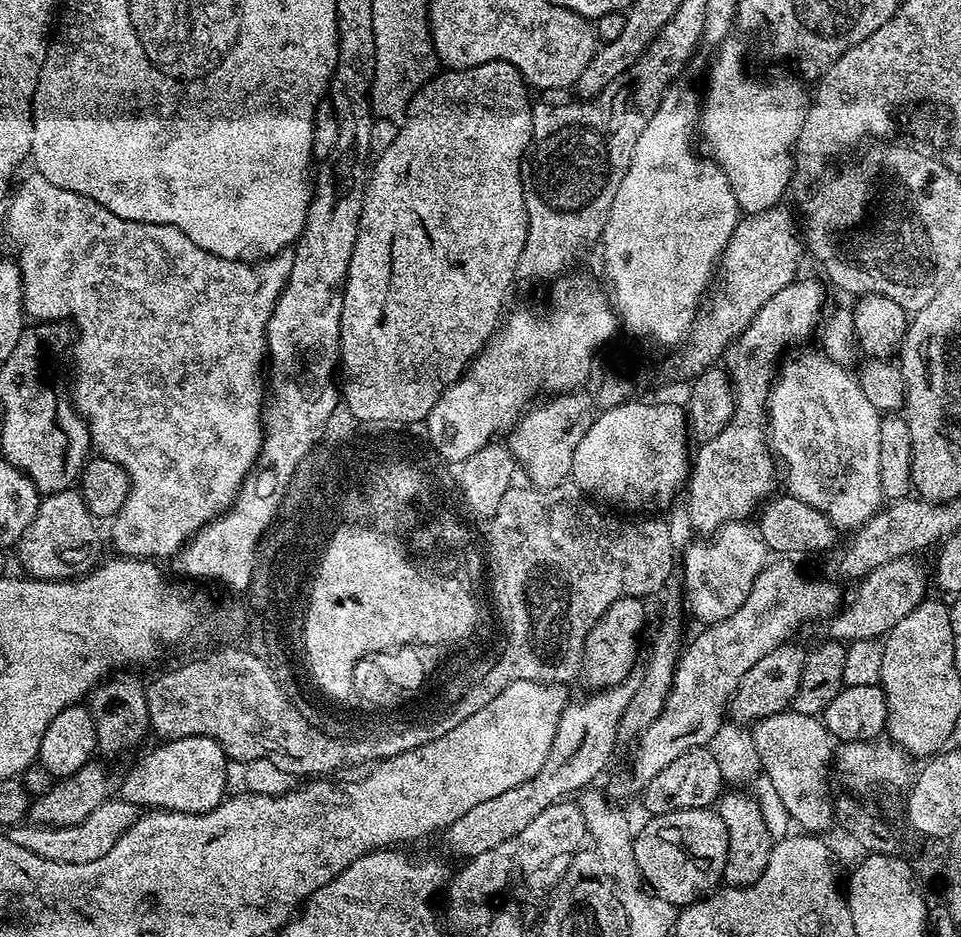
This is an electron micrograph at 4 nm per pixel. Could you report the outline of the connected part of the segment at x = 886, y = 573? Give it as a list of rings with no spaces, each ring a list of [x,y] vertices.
[[[919,555],[903,556],[869,572],[855,585],[852,601],[845,603],[835,616],[827,621],[827,635],[833,640],[876,640],[888,635],[899,620],[906,618],[910,610],[917,608],[929,595],[930,568],[920,561]]]

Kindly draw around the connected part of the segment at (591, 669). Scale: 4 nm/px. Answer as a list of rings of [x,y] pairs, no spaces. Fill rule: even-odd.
[[[623,596],[604,611],[602,618],[590,630],[584,640],[583,679],[588,679],[589,689],[599,690],[623,684],[629,679],[636,664],[636,651],[640,648],[640,631],[644,628],[643,599]]]

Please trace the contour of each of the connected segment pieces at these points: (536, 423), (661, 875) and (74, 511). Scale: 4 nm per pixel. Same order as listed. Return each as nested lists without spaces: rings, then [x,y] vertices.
[[[577,390],[553,395],[545,399],[548,400],[545,404],[537,403],[530,411],[521,415],[511,429],[512,438],[508,440],[508,444],[517,465],[528,475],[527,483],[531,487],[556,488],[571,477],[574,452],[582,442],[582,434],[586,434],[594,419],[593,397],[583,396],[584,394]]]
[[[712,808],[674,810],[670,814],[652,816],[645,822],[644,829],[635,833],[633,848],[634,862],[637,863],[645,885],[673,906],[687,906],[695,900],[711,896],[721,887],[728,853],[726,822],[722,822],[719,811]]]
[[[79,491],[55,492],[44,496],[38,506],[38,514],[34,514],[34,522],[26,526],[22,538],[16,543],[15,555],[20,555],[21,566],[28,571],[25,573],[33,580],[70,580],[87,576],[102,560],[100,532],[96,529],[96,524],[98,524],[97,517],[93,516],[91,510],[88,509]]]

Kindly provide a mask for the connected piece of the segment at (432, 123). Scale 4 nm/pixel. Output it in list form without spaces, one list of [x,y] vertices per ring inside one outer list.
[[[495,60],[486,62],[482,66],[473,68],[457,68],[455,70],[444,70],[432,77],[427,84],[421,86],[418,94],[412,100],[412,105],[408,108],[408,114],[404,117],[402,123],[396,129],[394,142],[385,152],[379,153],[375,157],[374,163],[370,168],[370,175],[367,177],[364,185],[364,201],[362,202],[362,218],[358,222],[358,238],[354,242],[354,254],[350,258],[350,270],[344,283],[344,297],[342,298],[342,322],[340,323],[340,372],[342,375],[342,400],[346,405],[348,403],[348,412],[356,420],[365,420],[368,426],[385,426],[384,424],[416,424],[427,421],[430,410],[442,398],[442,394],[456,380],[459,380],[468,370],[469,364],[476,359],[481,349],[487,344],[488,339],[496,333],[496,329],[502,323],[502,317],[505,315],[506,307],[504,303],[508,300],[508,291],[512,288],[512,283],[517,283],[516,267],[522,258],[522,250],[526,246],[528,237],[528,215],[526,214],[526,202],[524,201],[524,191],[522,190],[522,178],[520,170],[524,163],[524,158],[528,150],[528,143],[532,137],[532,113],[534,111],[534,100],[528,97],[530,93],[529,85],[523,76],[510,62],[505,60]]]

